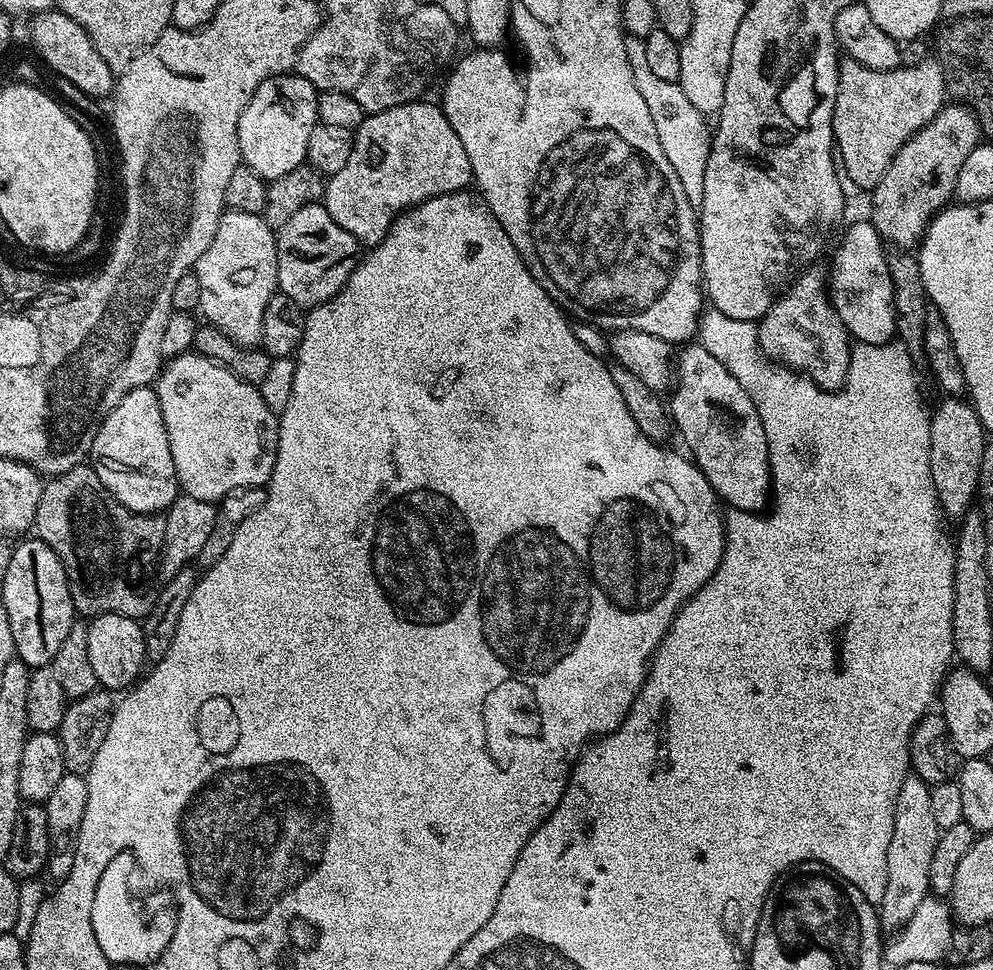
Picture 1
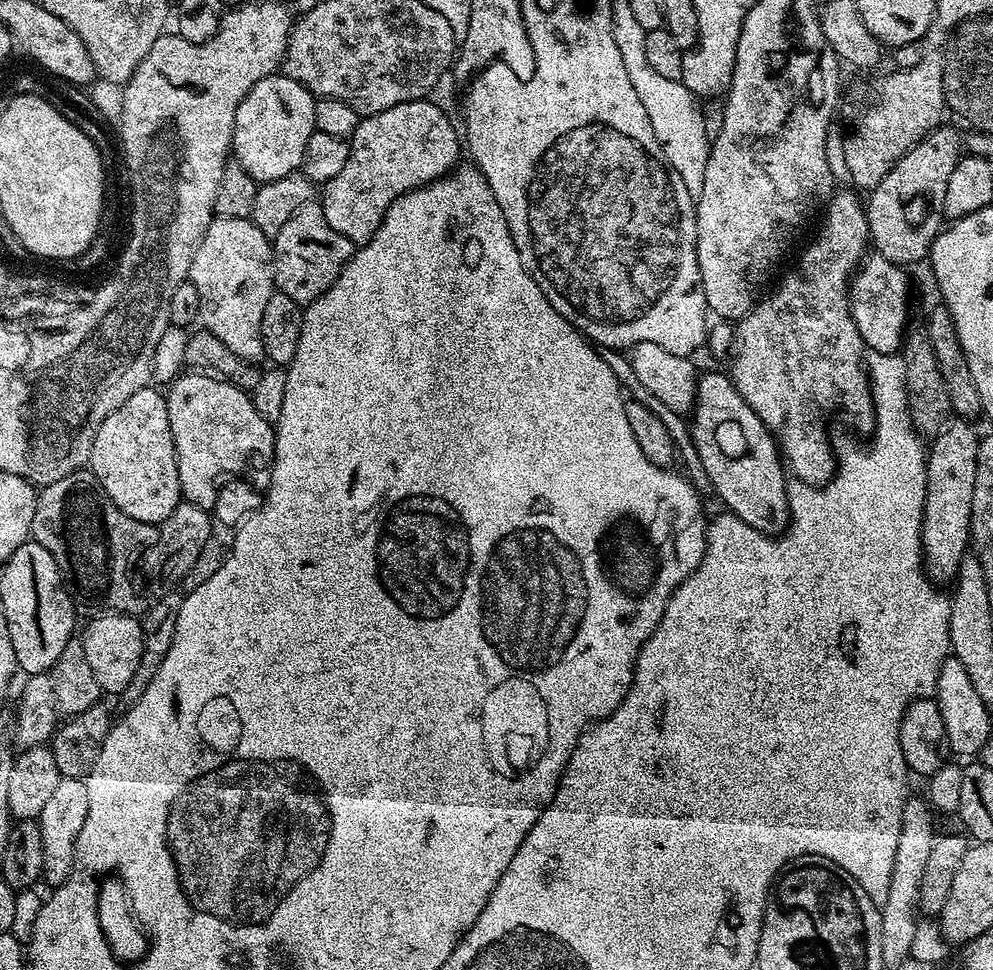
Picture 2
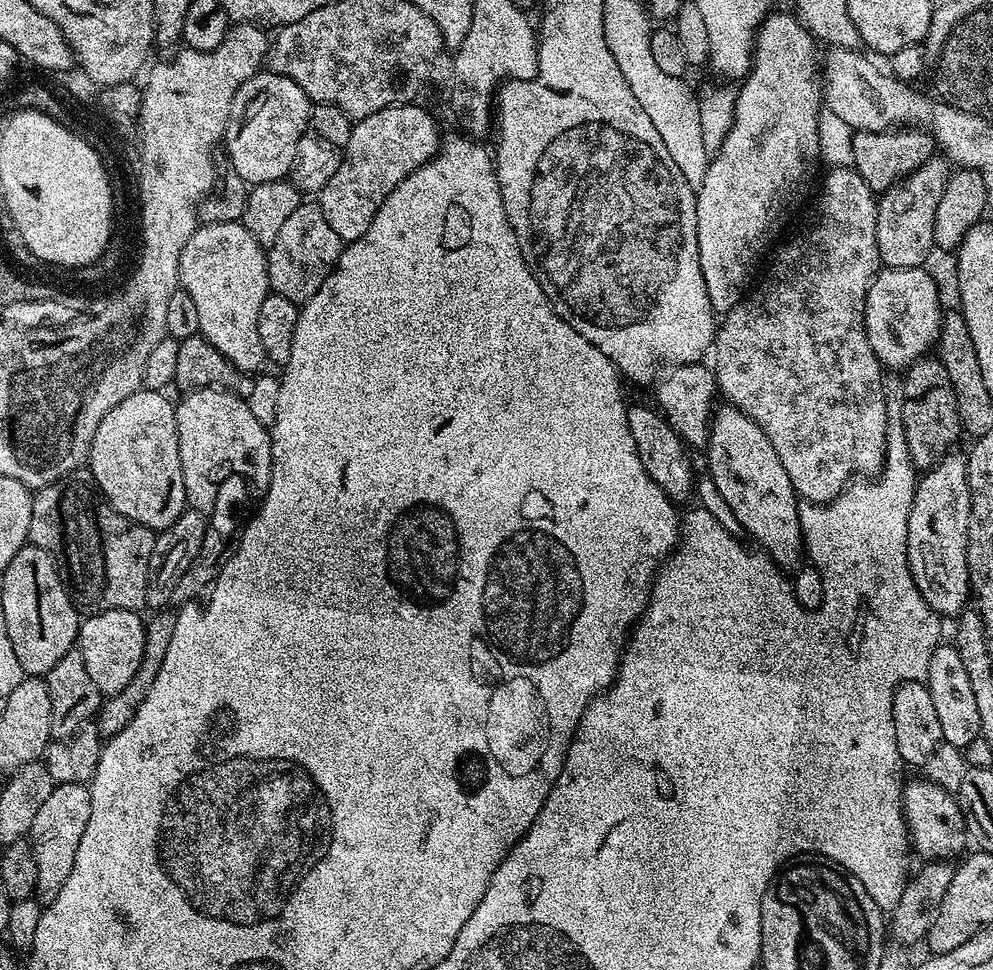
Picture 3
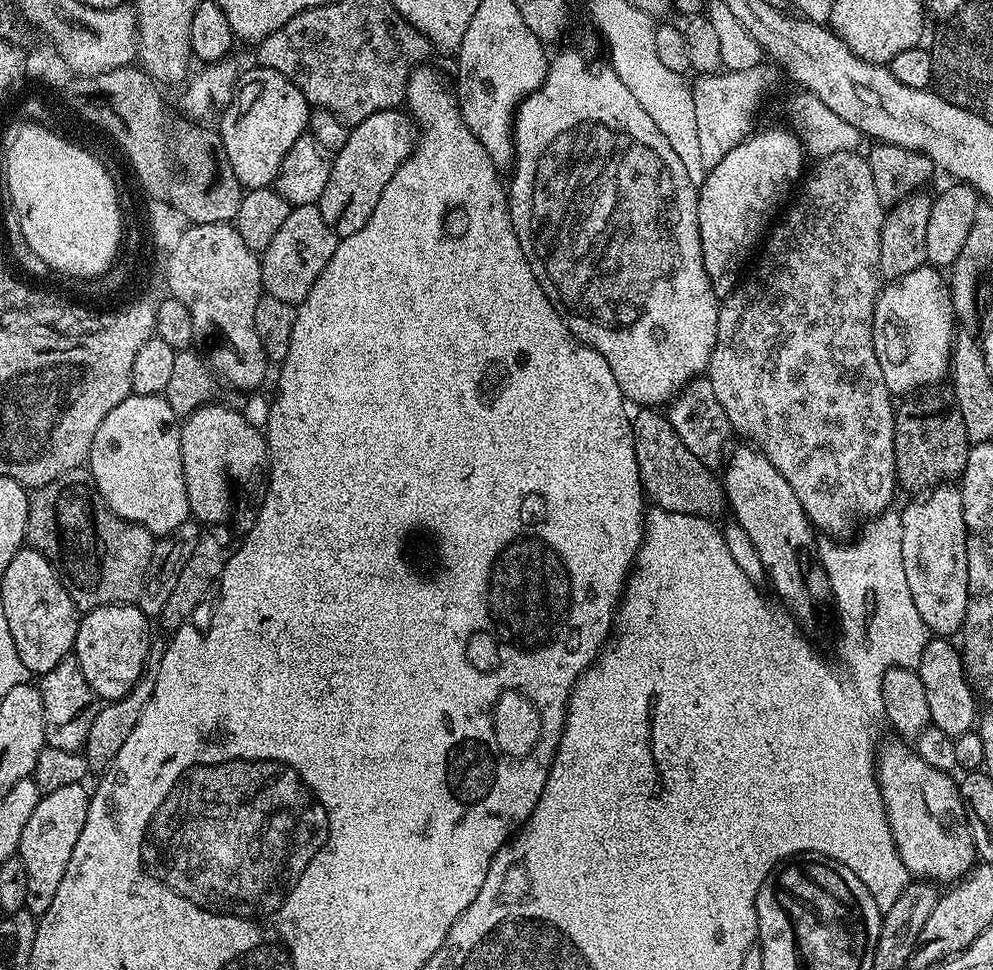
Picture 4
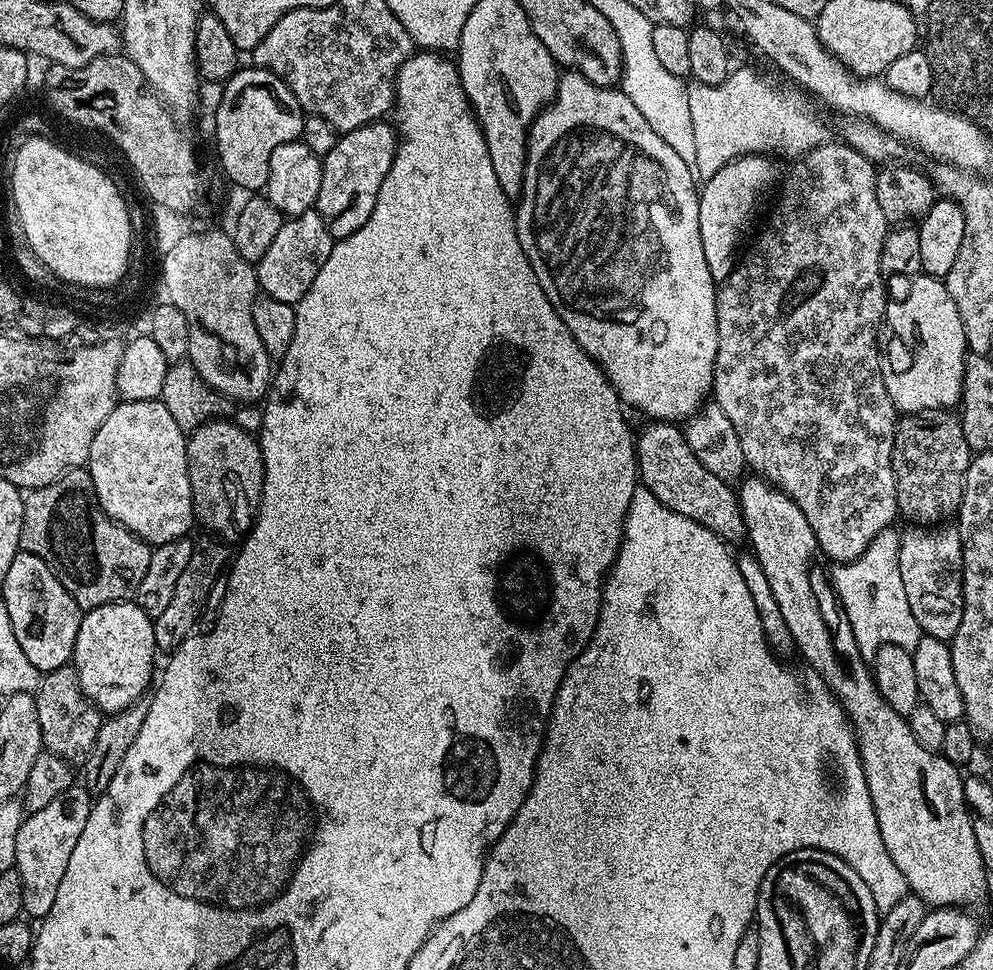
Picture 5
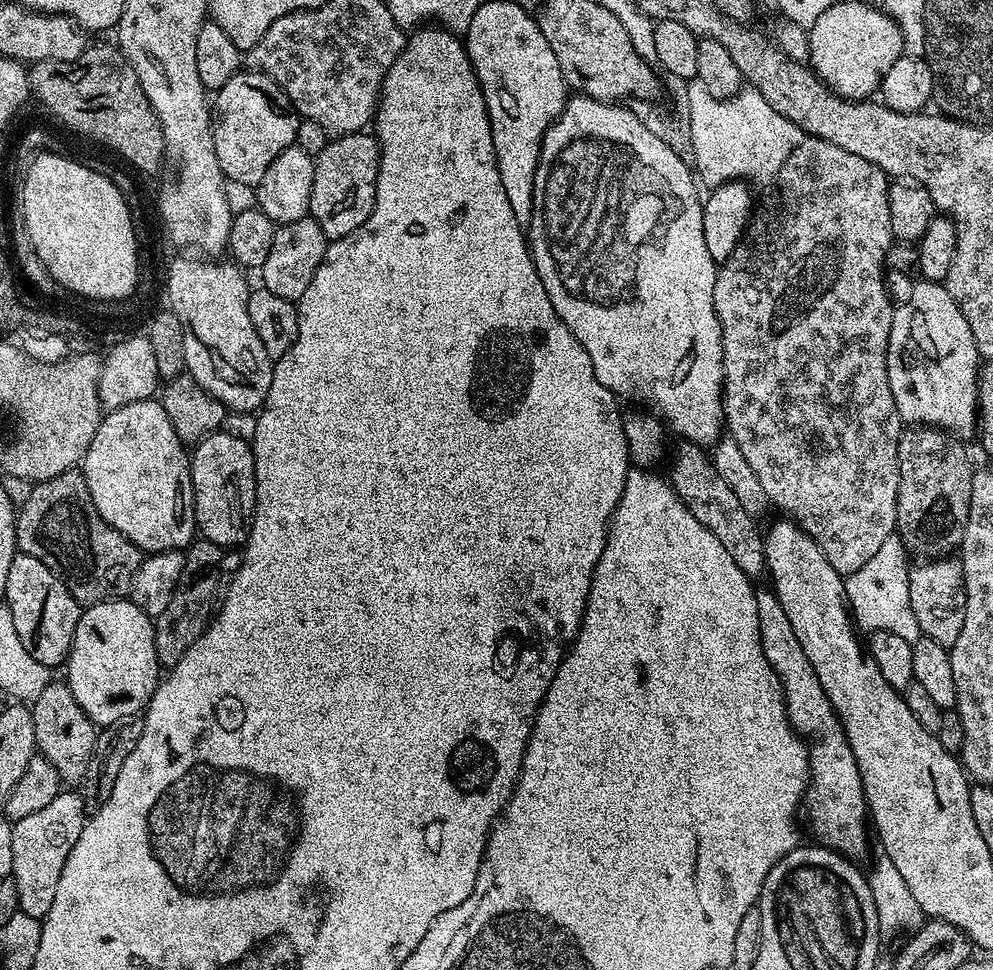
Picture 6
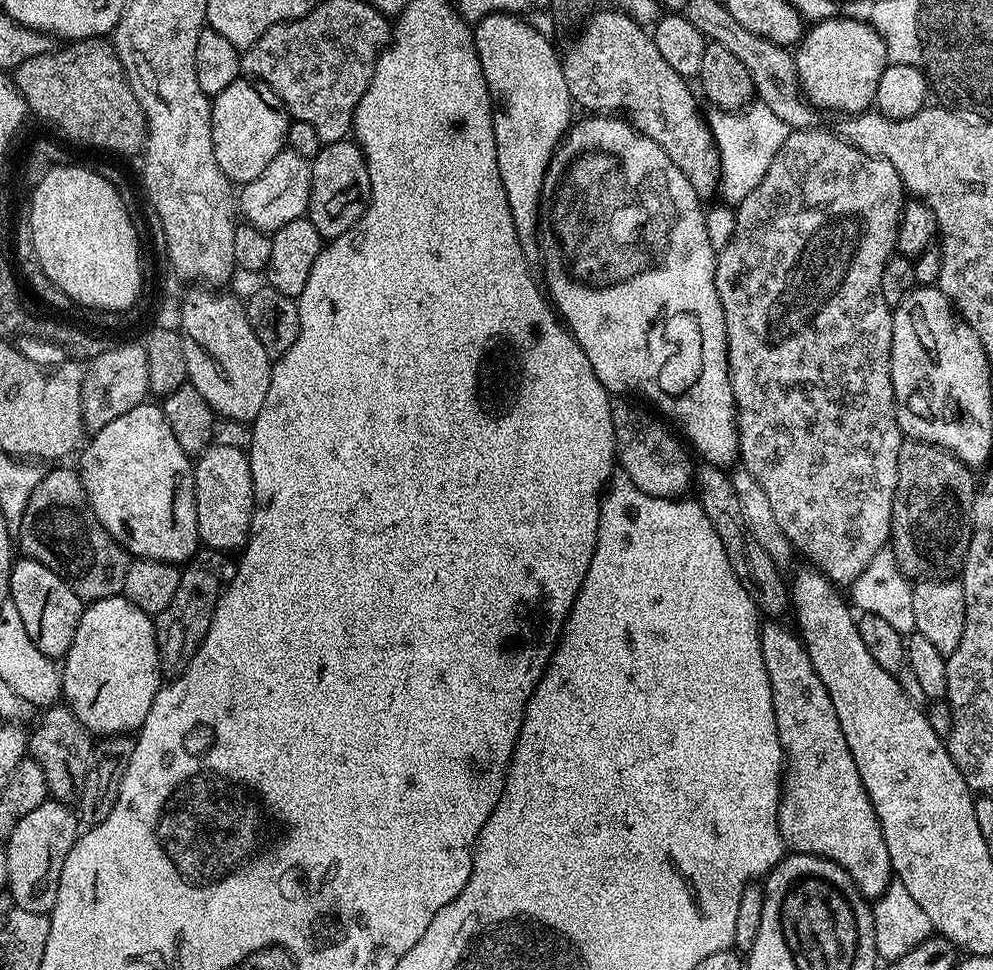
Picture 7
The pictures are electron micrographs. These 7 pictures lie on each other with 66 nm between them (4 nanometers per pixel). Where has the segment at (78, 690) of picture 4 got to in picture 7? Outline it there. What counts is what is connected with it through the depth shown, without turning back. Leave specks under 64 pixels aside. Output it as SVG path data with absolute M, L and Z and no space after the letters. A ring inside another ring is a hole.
M64 702L45 707L35 724L36 729L31 729L28 737L27 755L36 760L38 766L42 766L42 774L46 774L49 797L62 804L75 805L84 789L84 779L92 759L94 737L86 730L86 726L82 726L82 722L78 722L72 709Z

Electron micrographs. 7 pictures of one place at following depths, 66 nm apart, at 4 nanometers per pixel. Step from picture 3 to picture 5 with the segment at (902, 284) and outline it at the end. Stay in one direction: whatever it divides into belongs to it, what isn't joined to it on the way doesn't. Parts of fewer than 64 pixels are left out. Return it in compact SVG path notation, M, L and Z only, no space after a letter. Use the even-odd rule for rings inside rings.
M920 274L909 284L908 293L893 304L891 301L884 310L886 347L882 363L886 394L890 394L890 402L900 414L955 409L960 404L964 362L969 355L958 306L954 306L943 279Z

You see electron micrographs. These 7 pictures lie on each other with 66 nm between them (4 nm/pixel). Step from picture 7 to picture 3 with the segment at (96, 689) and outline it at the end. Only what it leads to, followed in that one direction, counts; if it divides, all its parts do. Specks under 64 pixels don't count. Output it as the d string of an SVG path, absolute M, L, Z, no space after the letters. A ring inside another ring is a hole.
M106 610L93 612L81 623L78 633L78 651L82 654L82 662L86 662L86 670L94 686L105 696L113 696L130 683L130 678L138 670L138 662L142 662L142 646L144 645L145 621L140 620L139 611Z

